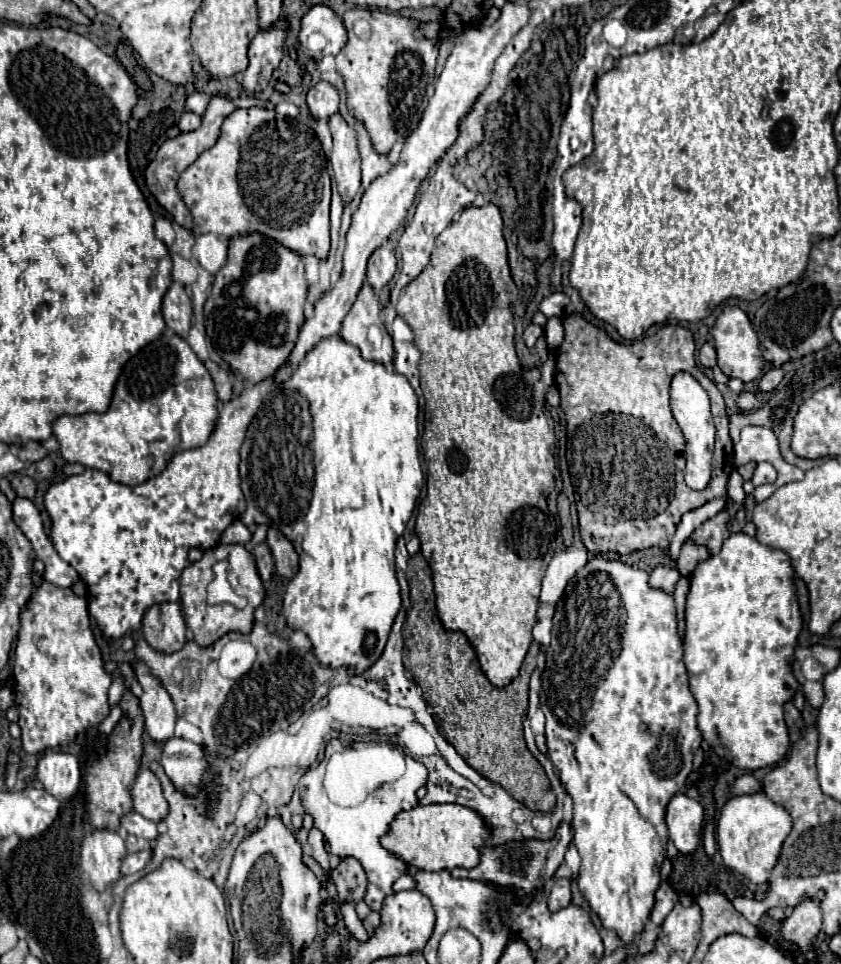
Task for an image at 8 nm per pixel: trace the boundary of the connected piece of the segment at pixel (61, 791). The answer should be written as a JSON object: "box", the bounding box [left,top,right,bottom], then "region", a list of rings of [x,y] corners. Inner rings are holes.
{"box":[36,751,82,801],"region":[[[46,751],[38,759],[36,777],[42,781],[48,793],[52,793],[58,801],[66,801],[78,791],[82,783],[82,765],[76,755]]]}

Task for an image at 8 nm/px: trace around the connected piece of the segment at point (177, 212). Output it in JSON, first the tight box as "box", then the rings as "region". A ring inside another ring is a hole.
{"box":[146,96,236,229],"region":[[[222,96],[212,97],[210,103],[208,103],[206,113],[202,115],[202,125],[200,125],[200,129],[196,129],[196,131],[192,131],[192,133],[182,133],[182,135],[176,137],[176,139],[168,139],[168,141],[158,149],[154,161],[146,167],[146,185],[148,185],[148,189],[154,193],[154,197],[158,199],[158,203],[160,203],[166,211],[172,213],[174,221],[176,221],[178,225],[186,227],[186,229],[192,229],[192,217],[190,217],[190,211],[188,211],[188,207],[184,205],[182,197],[180,197],[178,191],[176,191],[176,181],[178,181],[180,173],[182,173],[190,163],[194,163],[202,151],[210,149],[210,147],[216,143],[218,133],[220,133],[220,127],[222,127],[222,121],[235,109],[236,107],[228,98]]]}

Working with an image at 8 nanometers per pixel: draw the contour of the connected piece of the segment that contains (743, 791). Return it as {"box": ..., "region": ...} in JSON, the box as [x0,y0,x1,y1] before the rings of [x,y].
{"box":[732,773,760,795],"region":[[[748,773],[748,775],[742,775],[734,781],[734,787],[732,787],[734,795],[750,795],[750,793],[758,793],[760,791],[760,781]]]}

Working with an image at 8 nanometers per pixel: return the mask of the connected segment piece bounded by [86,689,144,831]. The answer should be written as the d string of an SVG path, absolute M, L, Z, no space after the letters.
M126 689L120 705L122 705L124 717L118 721L112 735L108 737L108 745L112 749L100 759L88 763L86 767L86 791L88 791L88 811L90 811L92 827L106 827L108 831L118 831L122 815L126 815L126 811L132 811L130 787L138 775L140 757L142 757L144 715L142 715L138 697L134 697L132 691Z

